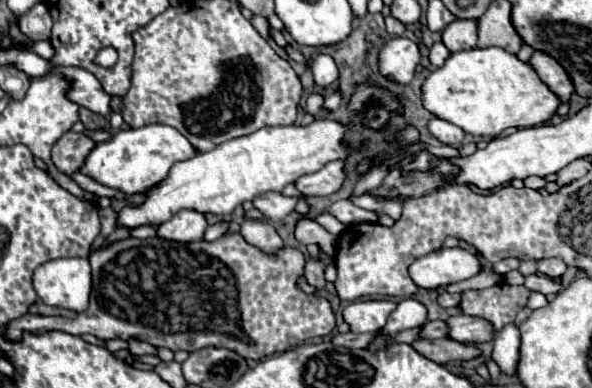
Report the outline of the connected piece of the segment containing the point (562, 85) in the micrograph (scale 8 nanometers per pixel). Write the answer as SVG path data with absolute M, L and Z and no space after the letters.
M534 52L532 58L528 60L528 64L536 70L538 78L558 96L560 106L558 106L558 114L566 116L568 114L568 100L574 92L574 84L570 84L570 76L566 76L564 68L550 56L546 56L544 52Z

